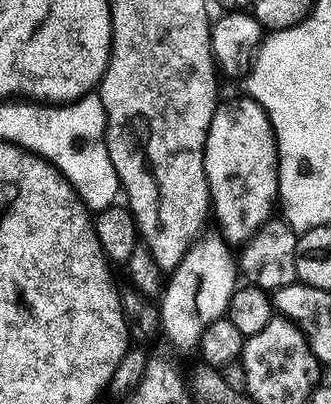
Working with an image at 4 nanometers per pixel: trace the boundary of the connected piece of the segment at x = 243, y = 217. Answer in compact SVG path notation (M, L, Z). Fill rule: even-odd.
M257 100L217 103L208 132L204 135L204 169L210 208L216 212L219 231L234 244L265 217L278 200L276 183L276 135L264 108Z

